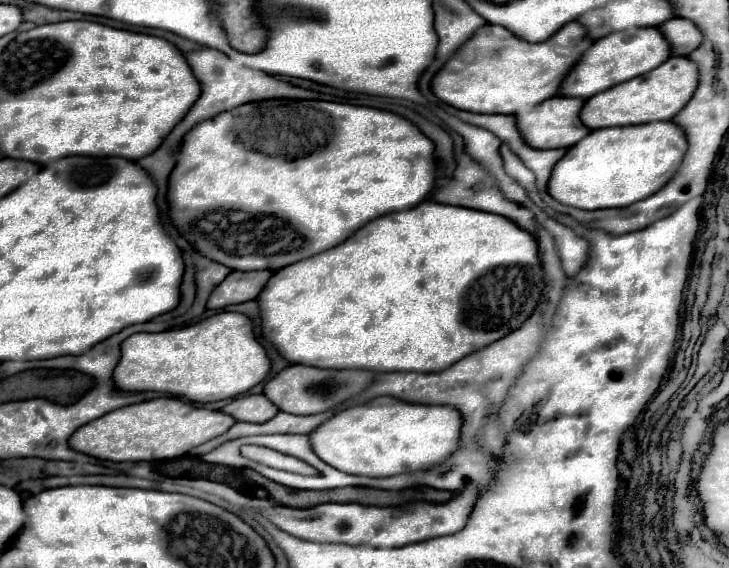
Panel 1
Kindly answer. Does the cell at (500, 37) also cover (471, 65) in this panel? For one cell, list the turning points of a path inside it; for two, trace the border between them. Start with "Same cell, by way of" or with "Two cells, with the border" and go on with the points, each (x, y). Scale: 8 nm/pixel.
Same cell, by way of (472, 67)

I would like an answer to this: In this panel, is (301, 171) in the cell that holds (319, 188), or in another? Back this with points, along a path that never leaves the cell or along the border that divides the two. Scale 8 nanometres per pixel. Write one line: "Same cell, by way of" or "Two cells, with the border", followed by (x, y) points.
Same cell, by way of (318, 196), (310, 194)

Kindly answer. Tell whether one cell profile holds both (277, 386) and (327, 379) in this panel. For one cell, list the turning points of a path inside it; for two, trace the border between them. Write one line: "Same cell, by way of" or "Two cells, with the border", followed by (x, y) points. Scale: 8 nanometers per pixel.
Same cell, by way of (303, 380)

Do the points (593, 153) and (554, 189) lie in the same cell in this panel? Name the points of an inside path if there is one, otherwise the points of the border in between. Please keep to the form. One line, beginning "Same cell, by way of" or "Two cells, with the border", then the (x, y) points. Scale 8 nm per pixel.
Same cell, by way of (593, 170)

